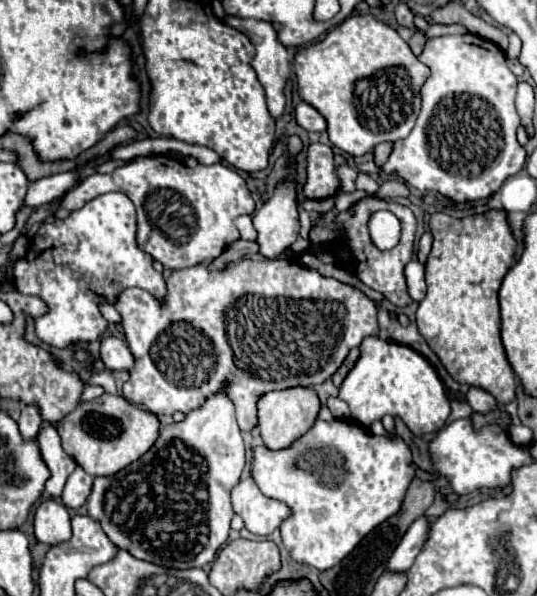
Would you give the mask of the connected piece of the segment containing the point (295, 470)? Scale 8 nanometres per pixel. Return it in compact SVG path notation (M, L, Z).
M349 418L333 422L315 420L315 424L289 448L269 450L267 446L257 446L253 448L253 458L251 474L259 490L265 496L281 500L291 508L291 516L281 524L283 544L291 552L293 560L315 566L317 570L327 570L339 564L359 544L359 540L367 536L367 532L399 512L403 496L407 494L415 474L411 450L403 438L397 434L393 438L377 436Z

